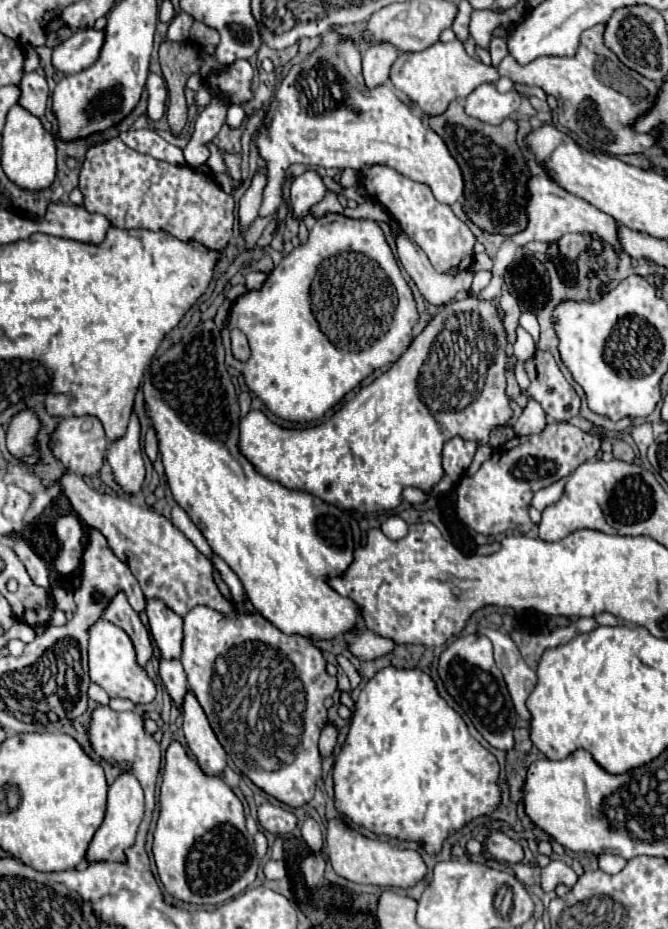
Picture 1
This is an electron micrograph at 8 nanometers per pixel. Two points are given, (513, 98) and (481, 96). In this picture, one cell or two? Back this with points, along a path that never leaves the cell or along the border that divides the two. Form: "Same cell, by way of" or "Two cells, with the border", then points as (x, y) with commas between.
Same cell, by way of (497, 97)

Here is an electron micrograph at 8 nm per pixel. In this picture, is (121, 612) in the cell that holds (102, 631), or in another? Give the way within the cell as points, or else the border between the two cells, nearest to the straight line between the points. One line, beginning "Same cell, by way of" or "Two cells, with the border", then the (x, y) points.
Two cells, with the border (103, 618), (110, 623), (114, 623), (114, 625), (117, 625), (128, 634), (135, 647), (138, 665), (141, 668), (145, 668)

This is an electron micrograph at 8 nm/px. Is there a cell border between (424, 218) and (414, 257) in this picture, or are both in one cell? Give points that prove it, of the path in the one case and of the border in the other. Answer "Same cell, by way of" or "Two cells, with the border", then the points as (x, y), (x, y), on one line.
Two cells, with the border (402, 231), (422, 248), (422, 251), (428, 256), (432, 267), (438, 273), (454, 276), (463, 270), (470, 269)

